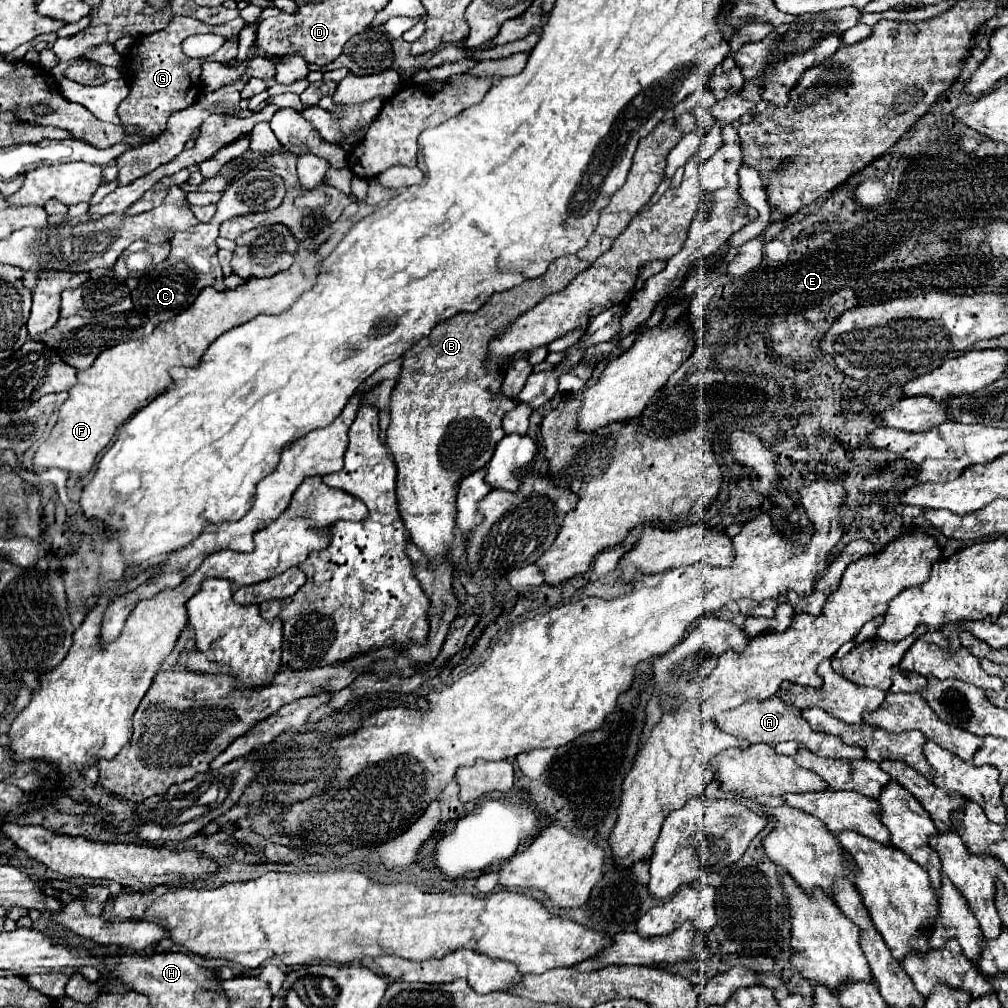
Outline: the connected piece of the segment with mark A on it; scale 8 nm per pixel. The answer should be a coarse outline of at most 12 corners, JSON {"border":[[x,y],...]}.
{"border":[[777,695],[721,713],[717,725],[749,743],[799,741],[819,757],[867,759],[817,733]]}

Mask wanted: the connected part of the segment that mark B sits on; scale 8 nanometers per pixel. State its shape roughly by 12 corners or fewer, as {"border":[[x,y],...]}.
{"border":[[661,121],[587,245],[439,321],[391,393],[411,543],[455,549],[457,491],[505,437],[487,341],[563,291],[649,203],[683,139]]}

